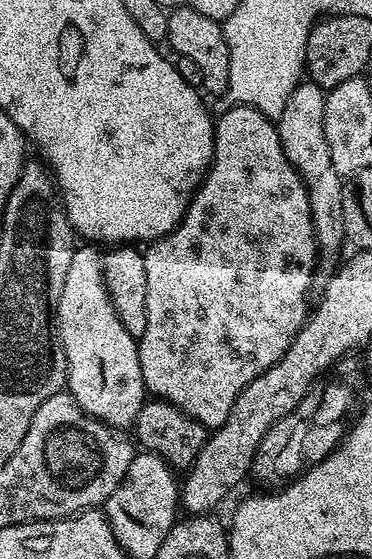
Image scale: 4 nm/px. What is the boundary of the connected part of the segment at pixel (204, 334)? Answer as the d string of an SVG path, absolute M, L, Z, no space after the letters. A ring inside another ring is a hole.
M230 104L230 105L229 105L229 106L228 106L228 108L229 108L229 110L227 110L227 111L226 111L226 113L225 113L225 114L223 114L223 115L222 115L222 117L221 117L221 118L220 118L220 117L219 117L219 116L218 116L218 117L217 117L217 118L216 118L216 121L215 121L215 124L214 124L214 127L213 127L213 160L212 160L212 161L210 161L210 162L209 162L209 168L208 168L208 169L206 169L206 170L205 170L205 178L204 178L204 179L203 179L203 180L202 180L202 181L201 181L201 184L200 184L200 185L198 185L198 186L197 186L197 192L196 192L196 193L194 193L194 194L192 194L192 196L190 196L190 199L189 199L189 205L188 205L188 207L187 207L187 208L185 208L185 214L183 214L183 216L182 216L182 217L181 217L181 221L180 221L180 223L179 223L179 224L177 224L177 226L175 226L175 227L174 227L174 229L173 229L173 230L171 230L171 231L170 231L170 233L168 233L168 234L167 234L167 235L163 235L163 236L162 236L162 237L158 237L158 238L157 238L157 240L156 240L156 241L154 241L154 242L152 242L152 244L150 244L150 245L149 245L149 246L148 246L148 248L146 248L146 249L145 249L145 250L144 250L144 255L145 255L145 258L144 258L144 259L143 259L143 268L145 268L145 269L146 269L146 271L147 271L147 331L143 331L143 335L142 335L142 336L141 336L141 337L140 337L140 339L139 339L139 340L138 340L138 342L137 342L137 350L138 350L138 351L139 351L139 367L143 367L143 383L144 383L144 384L145 384L145 388L146 388L146 390L148 390L148 392L149 392L149 393L150 393L150 394L152 394L152 396L153 396L153 397L154 397L154 398L157 398L157 399L160 399L160 400L162 400L162 401L169 401L169 402L170 402L170 403L171 403L171 404L172 404L172 405L174 405L174 406L175 406L175 407L179 407L179 408L180 408L180 409L182 409L182 411L184 411L184 413L185 413L185 414L186 414L186 415L188 415L188 416L189 416L189 417L190 417L190 418L191 418L191 419L195 419L195 420L196 420L196 421L198 421L198 422L199 422L199 423L203 423L203 424L204 424L204 425L205 425L205 427L206 427L206 429L208 429L208 430L210 430L210 431L212 431L212 430L215 430L215 429L218 429L218 428L219 428L219 426L220 426L220 425L222 425L222 423L224 423L224 422L225 422L225 420L226 420L226 419L227 419L227 415L228 415L228 414L229 414L229 412L230 412L230 411L231 411L231 407L232 407L232 406L233 406L233 404L234 404L234 403L235 403L235 399L236 399L236 398L237 398L237 396L238 396L238 395L239 395L239 391L243 391L243 387L247 387L247 383L251 383L251 382L252 382L252 381L253 381L253 380L255 380L255 378L257 378L257 377L258 377L258 376L259 376L259 375L263 375L263 374L264 374L264 373L265 373L265 372L266 372L266 371L267 371L267 367L271 367L271 366L272 366L272 365L274 365L274 364L275 364L275 362L277 362L277 360L278 360L278 359L279 359L279 358L281 358L281 356L282 356L282 355L284 355L284 353L285 353L285 352L286 352L286 351L287 351L287 347L291 347L291 343L292 343L292 342L293 342L293 340L294 340L294 339L295 339L295 335L296 335L296 334L297 334L297 333L298 333L298 331L300 331L300 330L301 330L301 327L302 327L302 325L304 325L304 324L305 324L305 318L306 318L306 316L307 316L307 307L306 307L306 309L305 309L305 304L307 304L307 303L308 303L308 301L309 301L309 297L308 297L308 293L309 293L309 288L311 288L311 287L312 287L312 285L313 285L313 268L315 268L315 267L316 267L316 265L317 265L317 261L318 261L318 262L319 262L319 250L318 250L318 247L317 247L317 236L316 236L316 235L315 235L315 231L314 231L314 230L313 230L313 220L312 220L312 219L311 219L311 203L310 203L310 202L309 202L309 192L308 192L308 191L307 191L307 187L306 187L306 186L305 186L305 180L304 180L304 179L303 179L303 178L302 178L302 177L300 177L300 176L299 176L299 174L298 174L298 173L297 173L297 168L295 168L295 166L293 166L293 164L292 164L292 163L290 163L290 162L289 162L289 160L288 160L288 159L287 159L287 155L286 155L286 154L285 154L285 152L284 152L284 151L283 151L283 147L282 147L282 146L281 146L281 140L280 140L280 139L279 139L279 135L278 135L278 134L277 134L277 126L276 126L276 124L274 124L274 122L273 122L273 121L272 121L272 120L271 120L271 118L269 118L269 117L268 117L268 116L267 116L267 115L263 115L263 114L262 114L262 113L260 113L260 112L259 112L259 111L255 111L255 107L247 107L247 106L246 106L246 105L235 105L235 104Z

